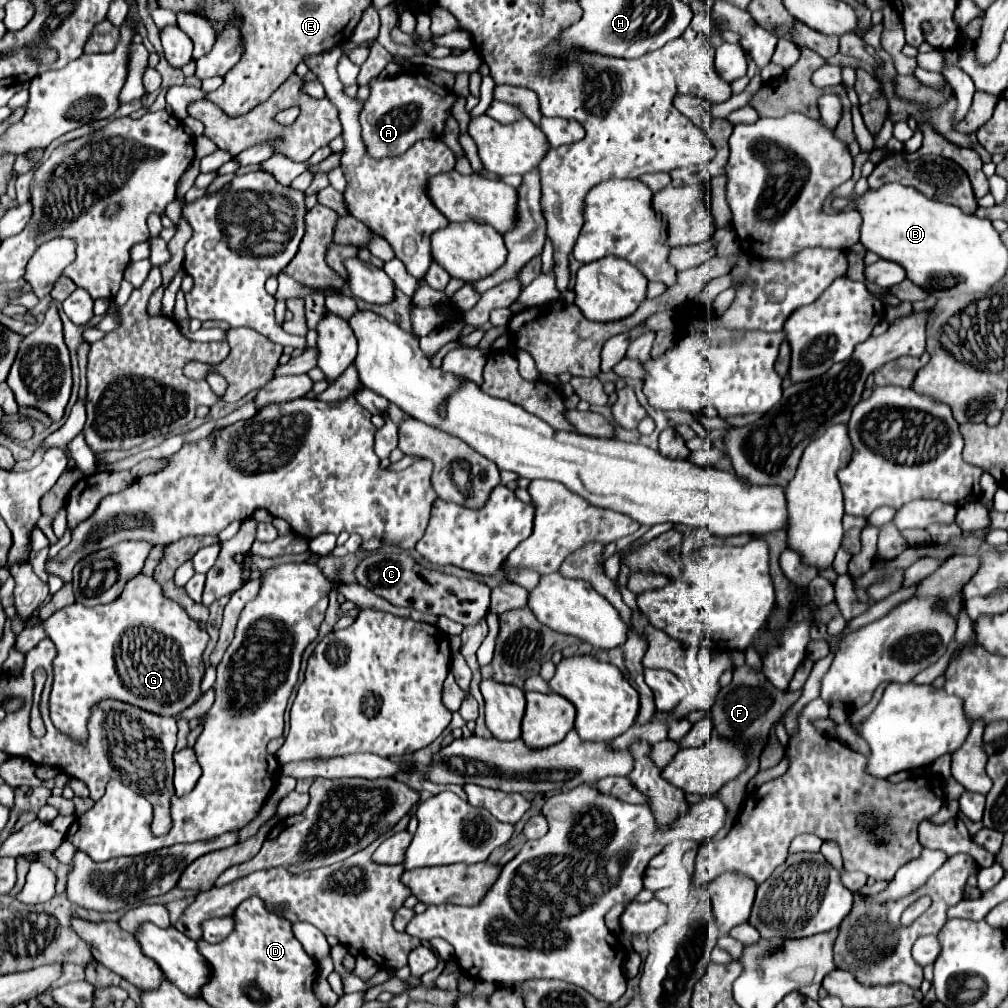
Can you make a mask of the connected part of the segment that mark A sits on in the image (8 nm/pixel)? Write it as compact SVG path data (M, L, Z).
M402 73L386 79L372 77L368 87L370 95L358 117L362 125L362 141L366 145L366 153L374 159L402 155L416 141L440 137L444 123L450 115L452 103L456 99L452 91L434 85L424 73Z

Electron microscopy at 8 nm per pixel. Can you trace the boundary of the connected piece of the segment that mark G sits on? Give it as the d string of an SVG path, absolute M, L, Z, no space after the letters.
M142 573L136 575L128 581L122 595L108 605L84 607L80 603L74 603L72 607L64 607L50 619L46 619L44 627L58 649L58 655L54 659L50 717L52 723L74 741L86 739L90 707L94 707L98 699L120 699L124 703L156 711L158 715L178 715L202 697L202 651L208 643L208 633L200 629L198 623L192 621L176 601L168 599L162 593L162 587L154 581L154 577Z

